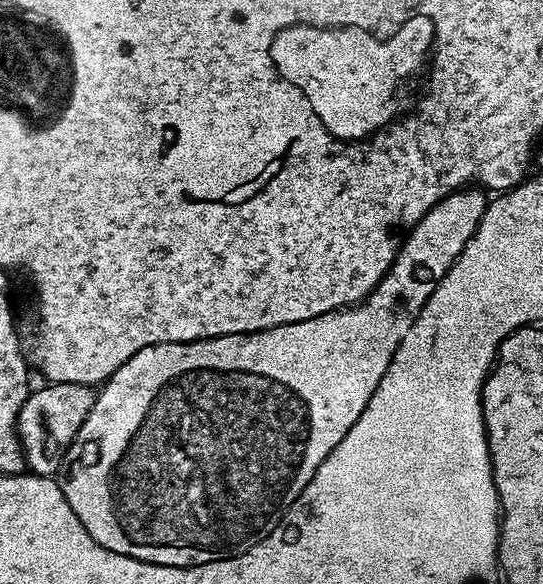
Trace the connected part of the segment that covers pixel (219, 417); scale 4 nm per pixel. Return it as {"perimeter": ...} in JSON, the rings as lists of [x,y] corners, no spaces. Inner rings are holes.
{"perimeter":[[[464,188],[455,190],[445,196],[410,230],[406,231],[400,248],[395,254],[395,262],[387,270],[387,274],[373,288],[373,292],[362,302],[356,302],[342,310],[334,310],[309,320],[301,320],[293,324],[281,324],[268,330],[258,330],[252,334],[230,334],[216,338],[202,338],[196,342],[166,342],[149,348],[141,348],[137,356],[125,360],[113,376],[102,383],[96,393],[95,403],[85,416],[85,424],[77,432],[74,442],[67,450],[65,473],[61,478],[63,495],[69,500],[69,508],[77,512],[77,520],[85,524],[85,532],[97,540],[105,548],[113,552],[121,552],[125,556],[133,556],[142,562],[152,562],[162,566],[196,566],[222,558],[232,558],[244,554],[253,544],[265,540],[273,528],[283,519],[283,513],[291,507],[293,500],[307,487],[307,481],[321,468],[325,456],[345,440],[345,432],[357,424],[361,412],[365,412],[365,404],[377,392],[377,384],[381,384],[381,376],[389,368],[401,340],[405,340],[405,332],[413,328],[415,318],[427,302],[435,286],[447,274],[447,270],[461,256],[465,244],[477,232],[481,224],[481,216],[485,216],[489,198],[482,189]]]}

